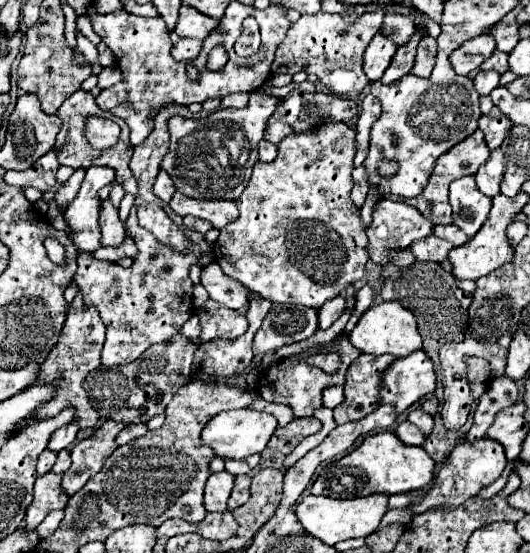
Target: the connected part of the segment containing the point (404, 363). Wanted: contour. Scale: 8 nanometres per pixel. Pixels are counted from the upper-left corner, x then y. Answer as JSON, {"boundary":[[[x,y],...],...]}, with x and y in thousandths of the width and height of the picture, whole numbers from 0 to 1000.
{"boundary":[[[783,635],[768,646],[749,649],[730,671],[719,703],[715,732],[742,732],[749,747],[760,747],[794,718],[817,711],[825,700],[825,678],[817,653],[802,635]]]}

